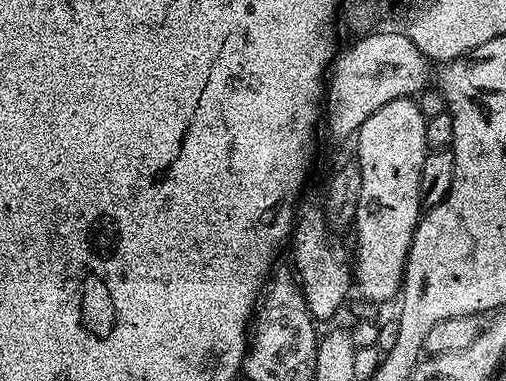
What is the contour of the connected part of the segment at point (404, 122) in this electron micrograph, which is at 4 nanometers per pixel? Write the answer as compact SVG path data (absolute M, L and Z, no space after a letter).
M398 96L381 110L369 114L353 137L354 157L361 168L362 187L357 201L353 280L367 300L383 304L400 295L405 284L407 256L419 225L421 166L428 154L425 142L427 118L414 99Z

